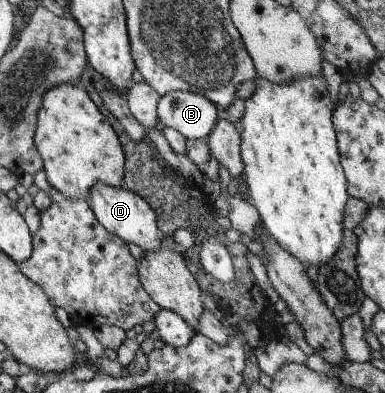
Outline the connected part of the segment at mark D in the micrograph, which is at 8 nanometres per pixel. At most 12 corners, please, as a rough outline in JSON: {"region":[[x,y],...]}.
{"region":[[95,183],[95,220],[143,252],[166,241],[148,202],[122,186]]}

